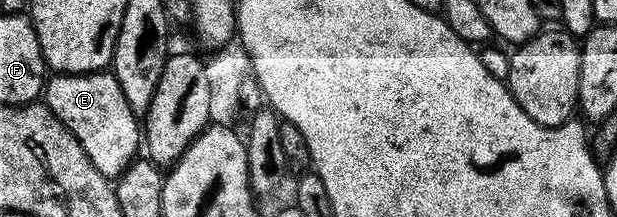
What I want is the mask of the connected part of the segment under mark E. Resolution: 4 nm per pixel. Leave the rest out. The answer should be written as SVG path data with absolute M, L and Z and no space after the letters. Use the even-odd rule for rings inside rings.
M111 71L87 72L77 76L56 74L44 85L43 103L78 138L82 150L94 162L98 174L109 178L119 178L133 160L137 159L142 148L142 128L136 120L137 113L132 111L118 78Z

